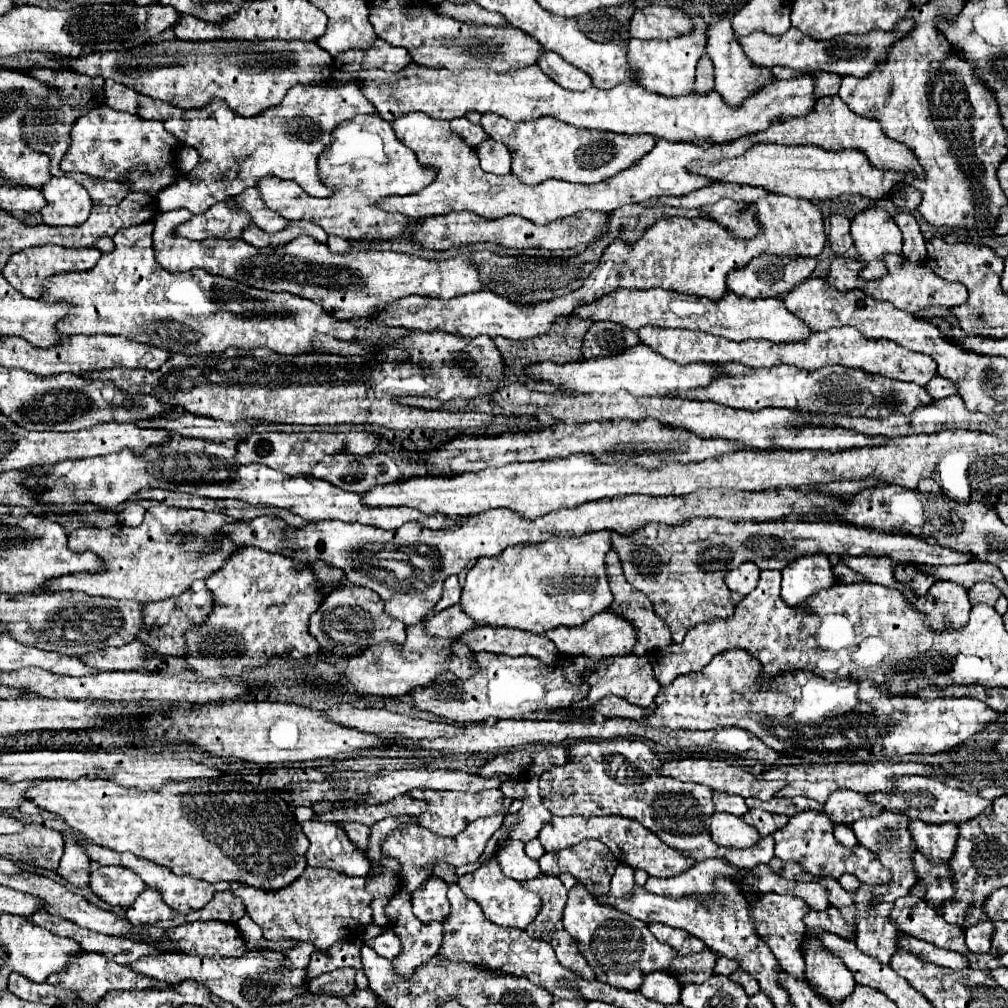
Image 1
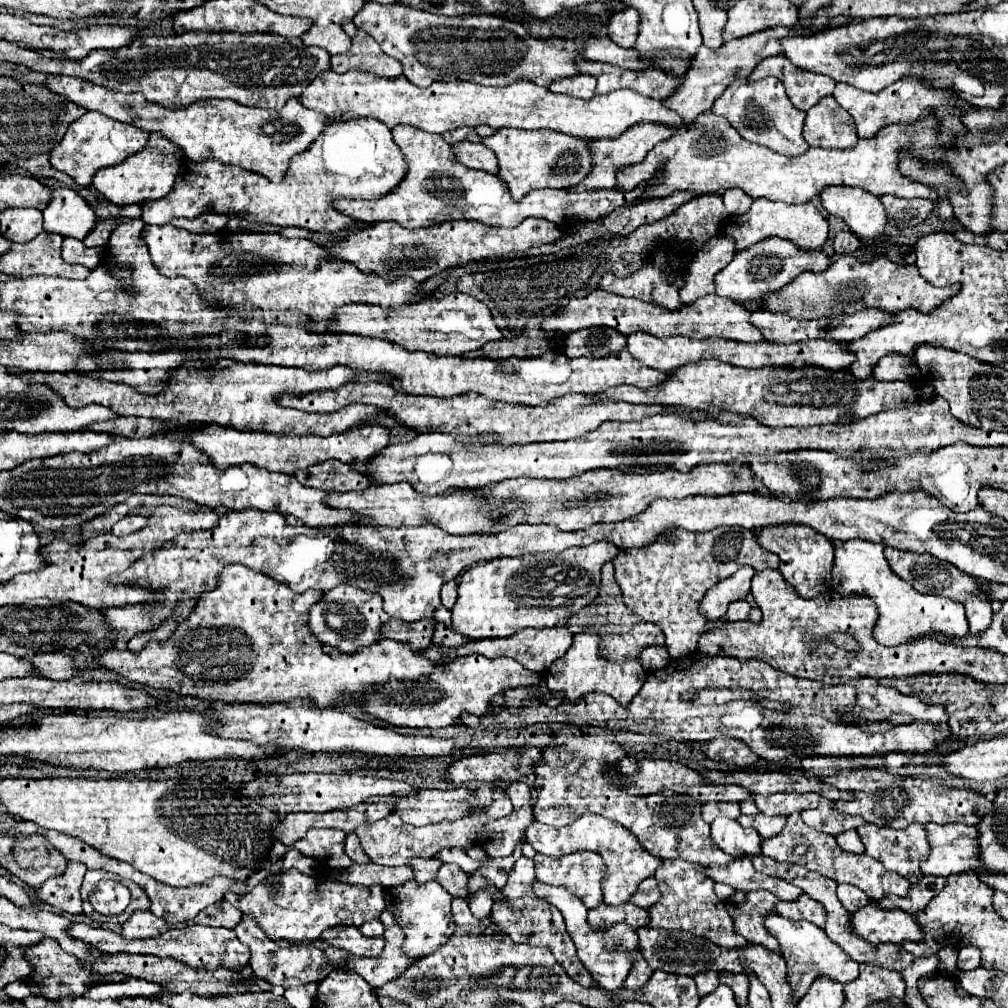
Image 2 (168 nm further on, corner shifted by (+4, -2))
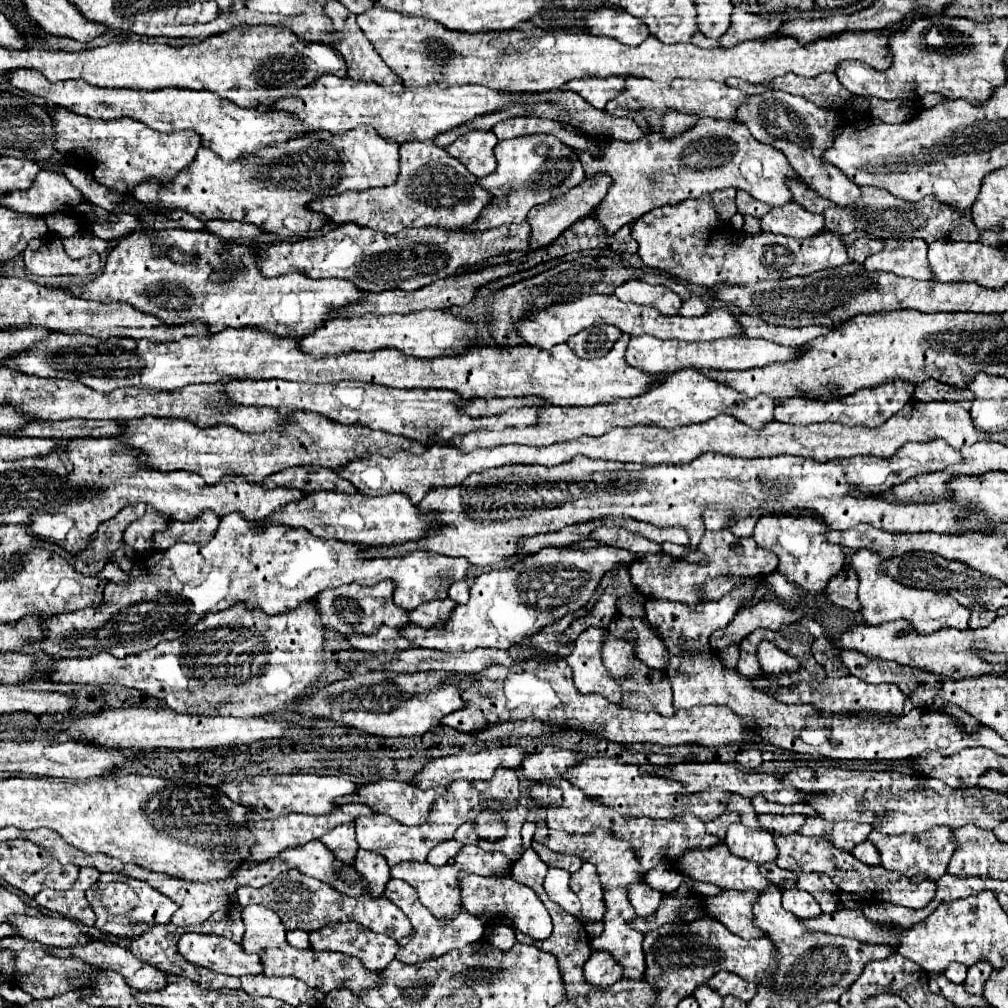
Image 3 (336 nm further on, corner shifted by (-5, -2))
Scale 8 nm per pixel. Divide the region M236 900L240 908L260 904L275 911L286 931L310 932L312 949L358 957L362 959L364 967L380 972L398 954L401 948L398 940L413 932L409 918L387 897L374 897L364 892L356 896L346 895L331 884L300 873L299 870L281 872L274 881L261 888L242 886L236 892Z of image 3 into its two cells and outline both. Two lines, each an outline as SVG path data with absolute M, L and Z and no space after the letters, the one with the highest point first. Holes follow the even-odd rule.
M299 870L281 872L274 881L261 888L242 886L236 892L236 900L240 908L260 904L270 911L275 911L286 931L313 932L322 929L322 927L355 922L367 930L388 935L396 940L400 940L401 937L403 938L413 932L409 918L403 914L400 907L397 907L387 897L374 897L364 892L362 895L356 896L346 895L331 884L300 873Z
M355 922L310 932L309 942L316 951L346 953L362 959L364 967L380 972L395 959L401 948L398 940L374 933Z

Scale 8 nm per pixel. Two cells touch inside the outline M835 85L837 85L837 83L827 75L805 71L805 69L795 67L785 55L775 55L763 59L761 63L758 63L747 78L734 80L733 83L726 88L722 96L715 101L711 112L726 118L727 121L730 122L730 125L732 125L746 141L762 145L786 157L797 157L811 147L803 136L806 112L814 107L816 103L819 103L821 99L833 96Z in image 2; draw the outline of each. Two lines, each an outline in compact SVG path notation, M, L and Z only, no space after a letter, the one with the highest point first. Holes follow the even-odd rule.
M783 54L763 59L756 65L747 80L756 82L768 76L782 81L791 103L799 111L805 112L808 112L821 99L833 96L837 85L827 75L795 67Z
M768 76L756 82L749 82L747 78L734 80L715 101L711 112L726 118L746 141L786 157L797 157L811 147L803 136L806 112L794 107L782 81L774 77Z

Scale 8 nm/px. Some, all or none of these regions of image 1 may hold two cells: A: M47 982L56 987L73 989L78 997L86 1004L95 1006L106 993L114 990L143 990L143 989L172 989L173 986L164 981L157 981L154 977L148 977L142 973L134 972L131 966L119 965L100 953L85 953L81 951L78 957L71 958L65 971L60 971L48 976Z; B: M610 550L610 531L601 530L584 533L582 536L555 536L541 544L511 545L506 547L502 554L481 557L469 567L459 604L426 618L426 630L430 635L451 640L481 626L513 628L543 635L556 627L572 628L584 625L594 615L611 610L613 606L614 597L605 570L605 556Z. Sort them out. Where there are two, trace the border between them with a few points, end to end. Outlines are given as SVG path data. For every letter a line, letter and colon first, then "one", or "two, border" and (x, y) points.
A: one
B: two, border (458, 604), (469, 615), (480, 626)

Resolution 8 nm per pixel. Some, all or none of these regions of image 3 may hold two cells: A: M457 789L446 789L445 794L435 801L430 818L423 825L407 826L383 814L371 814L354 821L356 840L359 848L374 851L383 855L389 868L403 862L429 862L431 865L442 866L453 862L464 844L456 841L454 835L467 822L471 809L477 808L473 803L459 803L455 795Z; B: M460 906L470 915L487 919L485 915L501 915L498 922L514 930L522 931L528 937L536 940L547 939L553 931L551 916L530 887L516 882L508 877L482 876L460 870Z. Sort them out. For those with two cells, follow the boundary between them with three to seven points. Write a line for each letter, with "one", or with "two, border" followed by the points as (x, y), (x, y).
A: two, border (454, 838), (439, 842), (427, 854), (426, 861)
B: one

